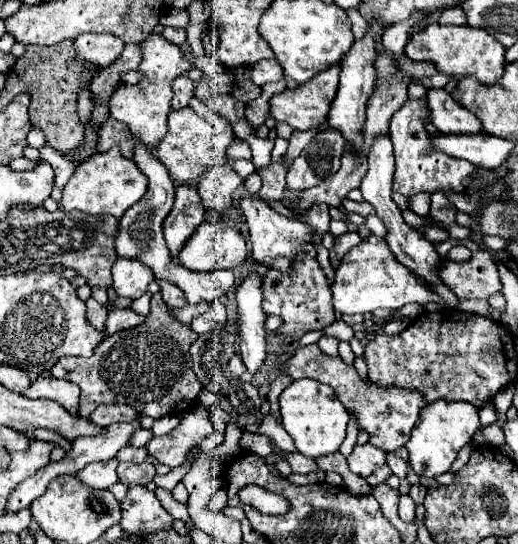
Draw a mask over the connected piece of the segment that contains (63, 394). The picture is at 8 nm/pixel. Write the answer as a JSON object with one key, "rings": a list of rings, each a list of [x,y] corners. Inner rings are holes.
{"rings":[[[38,377],[26,391],[22,391],[28,399],[50,399],[60,403],[70,415],[78,413],[78,397],[80,387],[70,381],[62,381],[56,377]]]}

